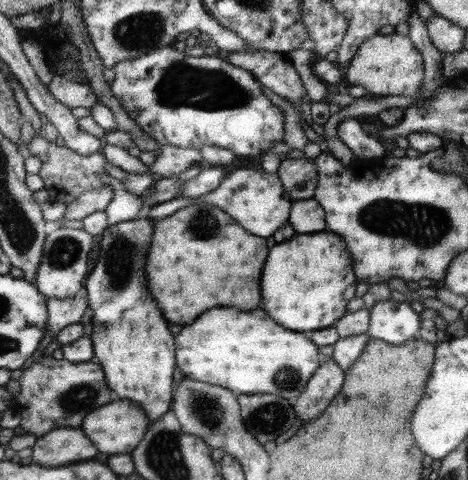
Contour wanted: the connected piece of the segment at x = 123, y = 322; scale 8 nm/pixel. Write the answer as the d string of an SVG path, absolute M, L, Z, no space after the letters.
M144 215L132 219L132 221L124 221L124 223L118 223L118 225L110 225L102 232L102 241L100 241L100 257L98 263L94 267L92 273L88 275L83 282L83 291L87 296L89 309L93 311L92 315L92 333L89 338L93 343L94 357L93 361L100 364L100 367L104 369L104 375L107 376L107 387L112 389L115 394L115 398L126 399L126 401L134 401L146 415L148 415L148 423L150 426L152 423L156 423L160 417L164 417L168 411L170 411L170 405L172 405L172 395L170 395L170 381L174 383L174 379L170 379L170 375L174 373L176 365L174 365L174 335L172 331L168 329L168 323L166 319L162 317L162 311L158 309L156 301L152 299L152 295L146 291L146 279L144 279L144 259L146 259L146 253L150 250L152 234L155 233L156 221L154 219L148 219Z

